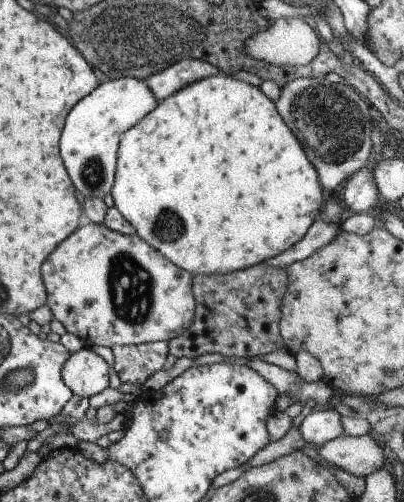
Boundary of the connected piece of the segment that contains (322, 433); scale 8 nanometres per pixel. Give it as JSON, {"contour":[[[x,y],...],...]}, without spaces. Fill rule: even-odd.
{"contour":[[[334,409],[309,413],[300,422],[298,430],[307,443],[320,446],[340,435],[346,435],[340,423],[340,415]]]}

